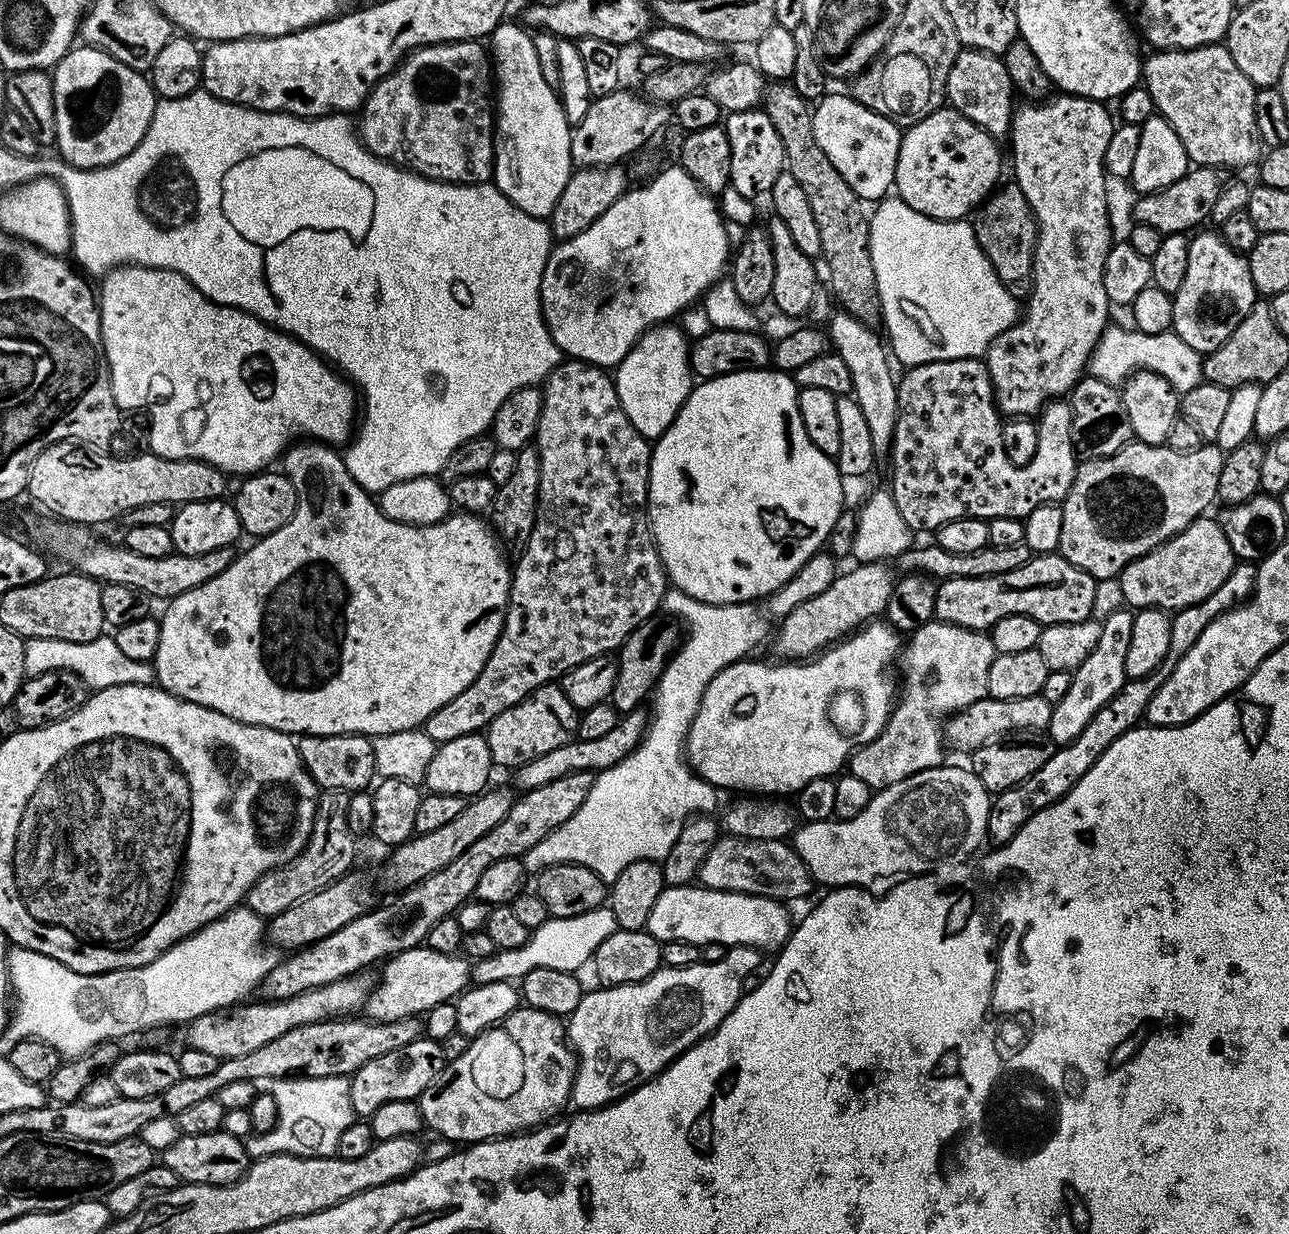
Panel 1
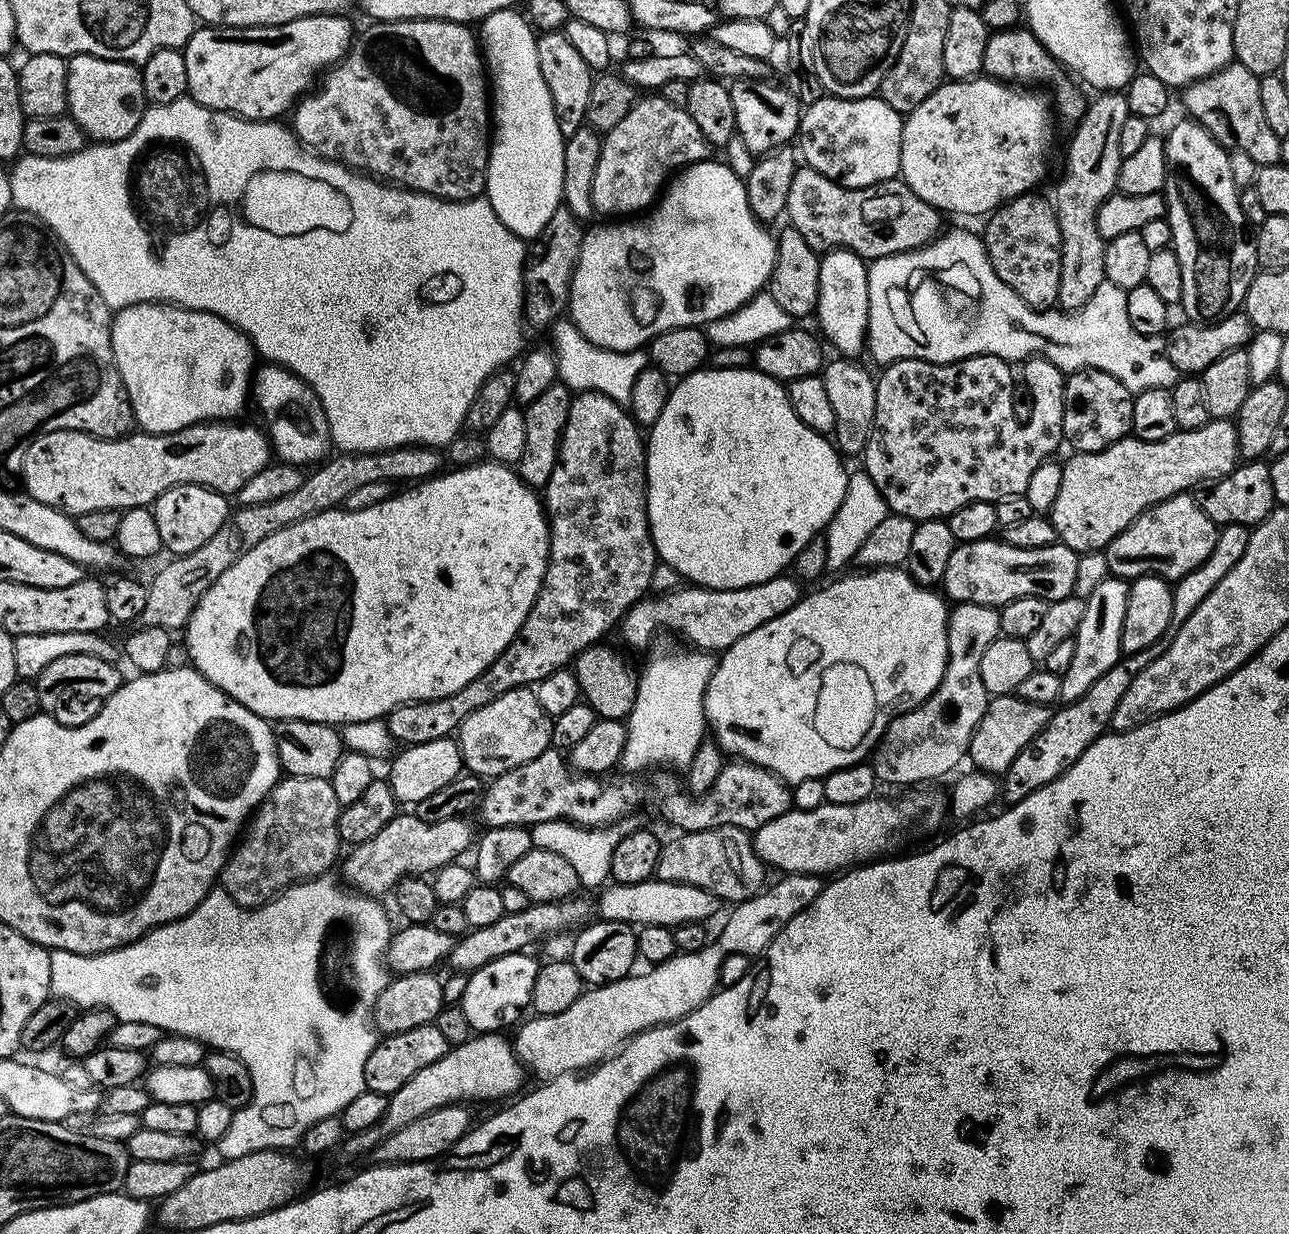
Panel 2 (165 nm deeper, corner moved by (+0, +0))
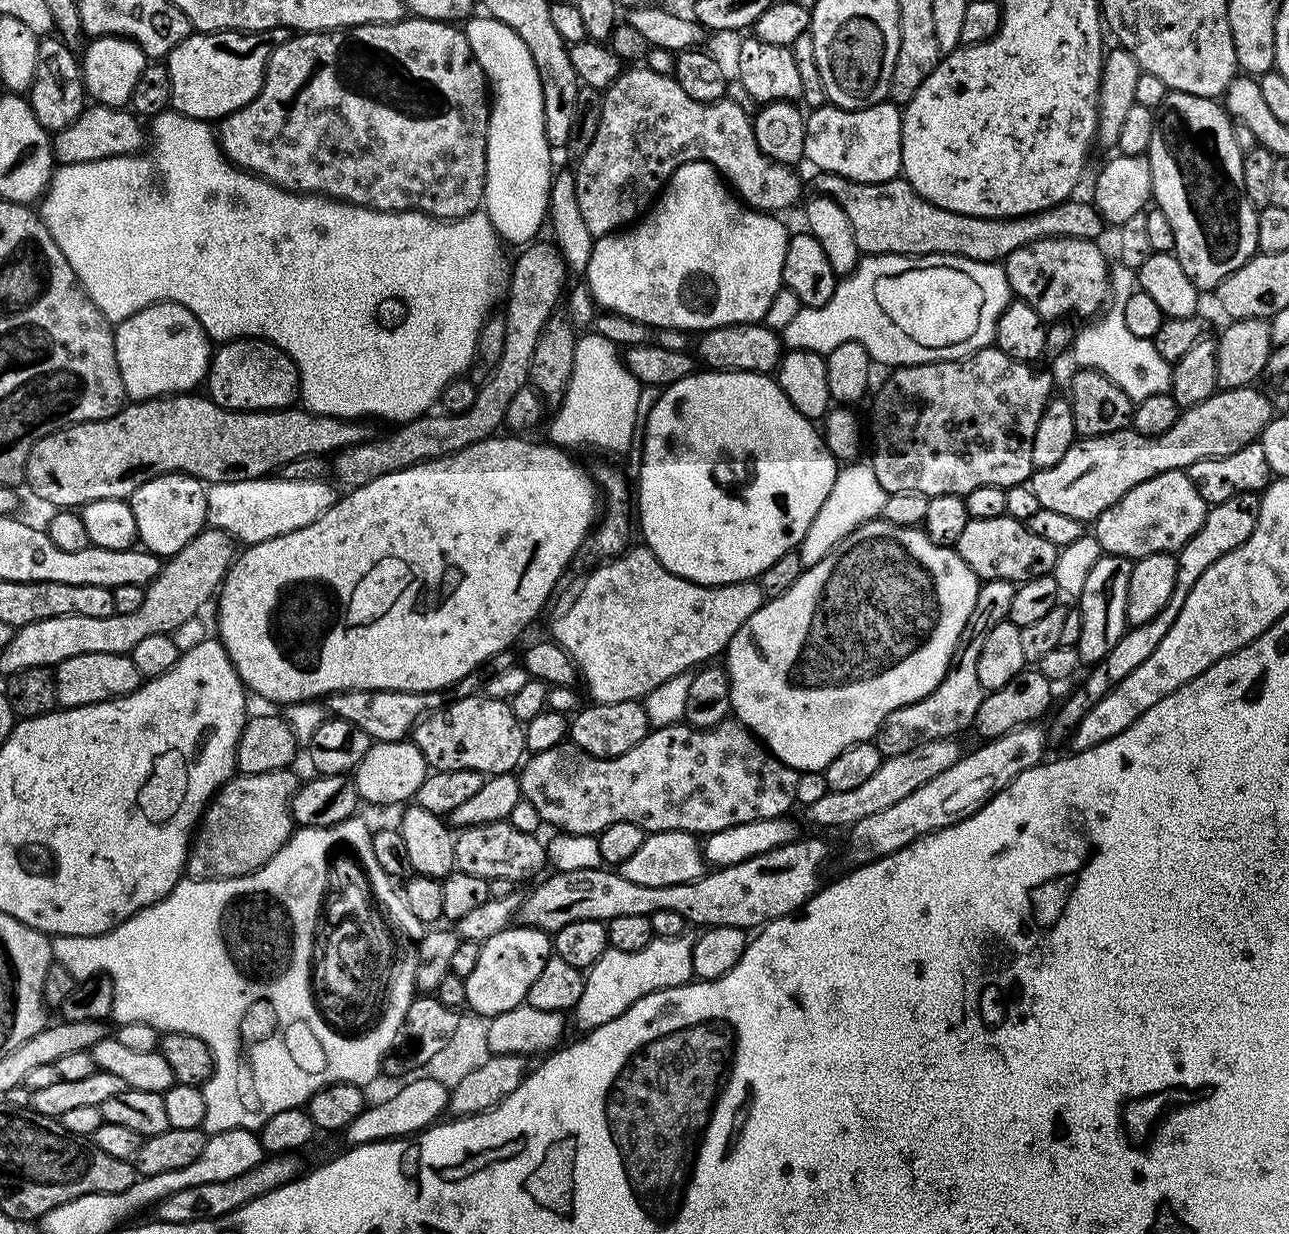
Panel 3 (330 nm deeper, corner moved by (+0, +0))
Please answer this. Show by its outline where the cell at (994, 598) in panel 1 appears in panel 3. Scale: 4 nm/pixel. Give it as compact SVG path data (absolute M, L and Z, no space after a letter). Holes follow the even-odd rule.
M1007 514L998 518L968 519L966 530L958 534L954 547L962 562L974 570L981 582L1005 580L1014 585L1025 584L1030 578L1053 575L1061 551L1054 542L1046 542L1046 538L1034 534L1025 521Z

